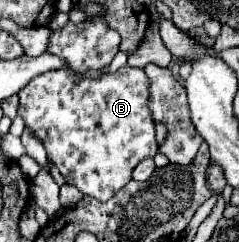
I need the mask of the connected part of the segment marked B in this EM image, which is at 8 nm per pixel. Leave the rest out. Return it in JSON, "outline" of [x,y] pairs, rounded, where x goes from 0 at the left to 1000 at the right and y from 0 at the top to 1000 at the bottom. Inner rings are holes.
{"outline":[[[527,269],[427,326],[205,293],[151,314],[75,393],[75,475],[167,566],[259,731],[410,831],[452,831],[552,740],[561,690],[603,649],[661,632],[619,450],[619,318],[594,285]]]}

